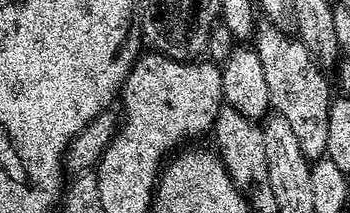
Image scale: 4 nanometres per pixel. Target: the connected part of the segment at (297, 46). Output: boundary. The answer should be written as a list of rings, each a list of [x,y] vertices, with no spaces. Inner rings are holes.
[[[258,22],[251,43],[257,52],[259,62],[263,64],[272,110],[289,122],[296,140],[299,141],[299,149],[303,151],[306,159],[312,161],[322,158],[327,145],[327,117],[331,102],[329,83],[325,80],[326,72],[300,39],[288,30],[275,26],[274,23]]]

